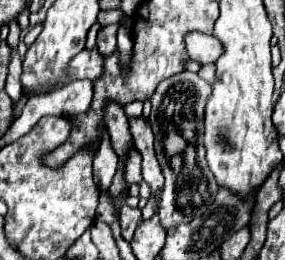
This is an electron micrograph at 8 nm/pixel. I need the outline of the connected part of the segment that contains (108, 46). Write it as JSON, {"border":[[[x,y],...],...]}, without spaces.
{"border":[[[110,24],[110,26],[104,26],[100,32],[98,32],[98,50],[104,54],[104,56],[110,56],[114,50],[116,50],[116,34],[120,30],[122,24]]]}

